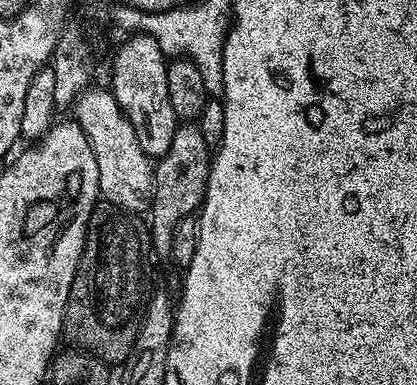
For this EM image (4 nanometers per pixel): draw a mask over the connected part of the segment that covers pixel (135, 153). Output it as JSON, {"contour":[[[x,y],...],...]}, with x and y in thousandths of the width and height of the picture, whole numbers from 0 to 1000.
{"contour":[[[221,223],[199,236],[180,262],[175,281],[177,317],[213,356],[223,408],[233,408],[240,509],[264,535],[285,538],[300,553],[350,551],[362,535],[362,506],[372,496],[372,447],[365,416],[338,387],[329,345],[285,281],[285,268],[264,234]]]}

